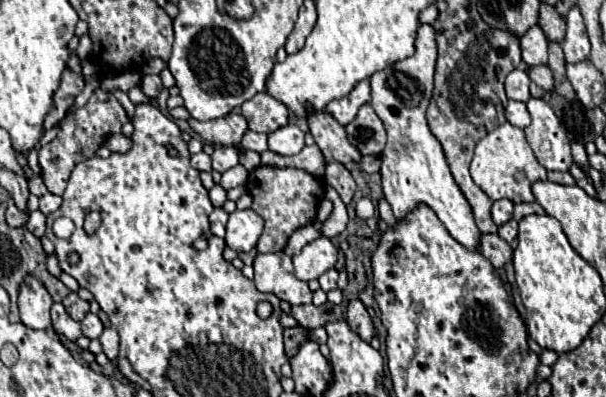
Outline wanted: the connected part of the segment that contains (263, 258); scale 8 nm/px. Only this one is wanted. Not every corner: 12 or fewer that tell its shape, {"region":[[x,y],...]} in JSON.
{"region":[[258,253],[254,283],[290,305],[312,303],[286,253]]}

